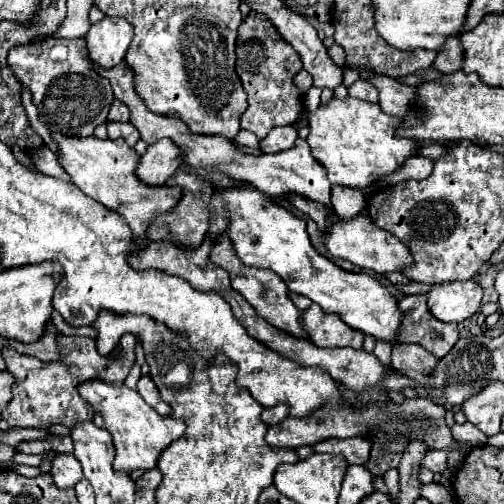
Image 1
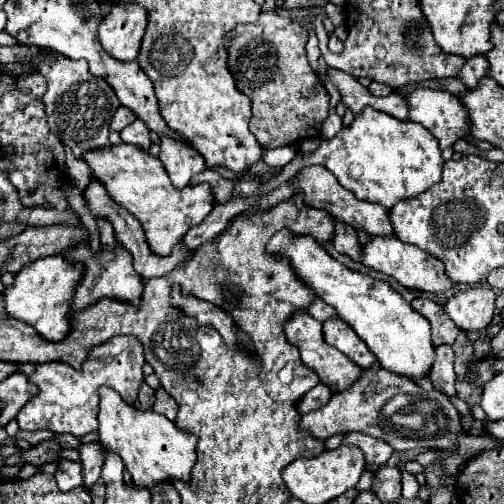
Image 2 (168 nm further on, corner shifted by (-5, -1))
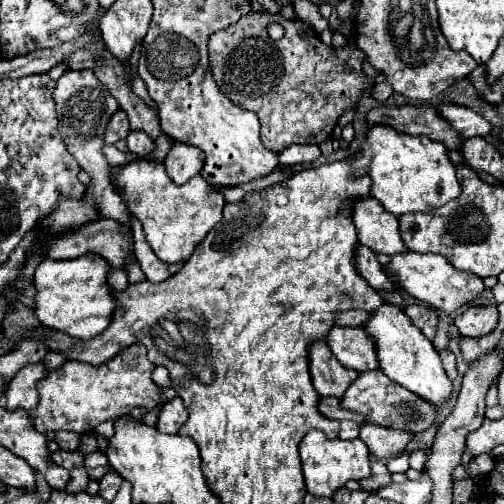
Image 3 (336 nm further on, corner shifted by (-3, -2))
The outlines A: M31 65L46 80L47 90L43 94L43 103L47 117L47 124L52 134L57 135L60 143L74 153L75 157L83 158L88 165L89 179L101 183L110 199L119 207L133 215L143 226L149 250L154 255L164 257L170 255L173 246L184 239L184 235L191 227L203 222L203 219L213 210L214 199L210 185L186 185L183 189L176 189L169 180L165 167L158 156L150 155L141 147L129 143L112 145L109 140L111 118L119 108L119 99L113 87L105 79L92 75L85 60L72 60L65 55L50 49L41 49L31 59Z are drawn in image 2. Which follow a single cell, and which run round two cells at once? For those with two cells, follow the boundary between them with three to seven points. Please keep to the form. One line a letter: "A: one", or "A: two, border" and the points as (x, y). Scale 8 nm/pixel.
A: two, border (111, 145), (99, 146), (88, 150), (83, 157)

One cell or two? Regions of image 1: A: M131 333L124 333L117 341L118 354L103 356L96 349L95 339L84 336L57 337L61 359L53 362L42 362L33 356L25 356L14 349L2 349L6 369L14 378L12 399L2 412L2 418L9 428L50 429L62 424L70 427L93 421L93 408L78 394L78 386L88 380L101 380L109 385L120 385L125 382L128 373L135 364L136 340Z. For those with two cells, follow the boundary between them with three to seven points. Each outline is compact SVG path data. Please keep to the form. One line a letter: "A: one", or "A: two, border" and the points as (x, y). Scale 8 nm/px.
A: one

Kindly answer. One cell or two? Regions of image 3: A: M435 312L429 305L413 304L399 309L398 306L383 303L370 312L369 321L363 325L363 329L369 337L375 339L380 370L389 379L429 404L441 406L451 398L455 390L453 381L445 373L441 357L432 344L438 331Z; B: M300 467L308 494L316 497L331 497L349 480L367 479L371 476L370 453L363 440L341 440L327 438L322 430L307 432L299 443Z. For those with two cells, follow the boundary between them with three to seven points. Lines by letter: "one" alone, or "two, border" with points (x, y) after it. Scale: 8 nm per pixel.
A: two, border (404, 309), (404, 313), (410, 321), (431, 340)
B: one

